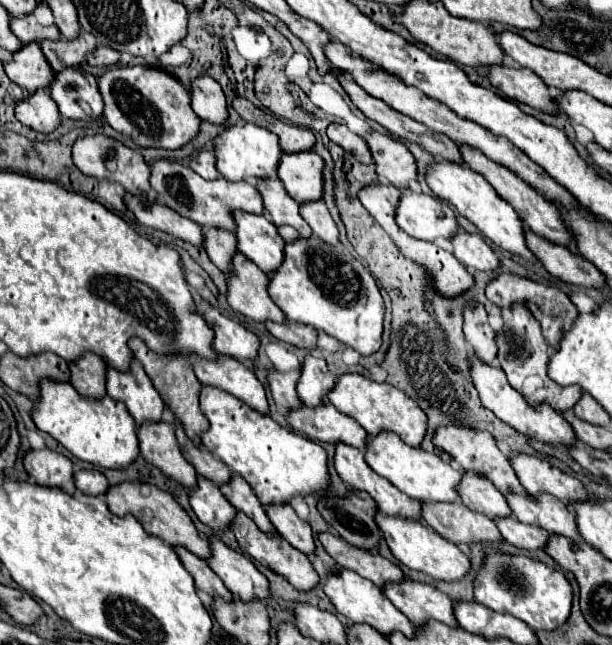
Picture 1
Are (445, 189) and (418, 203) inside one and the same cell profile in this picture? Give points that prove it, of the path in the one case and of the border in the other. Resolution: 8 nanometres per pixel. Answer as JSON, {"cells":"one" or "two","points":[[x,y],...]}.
{"cells":"two","points":[[435,197],[440,199],[440,201],[444,201],[448,203],[448,205],[452,206],[455,209],[456,213]]}

